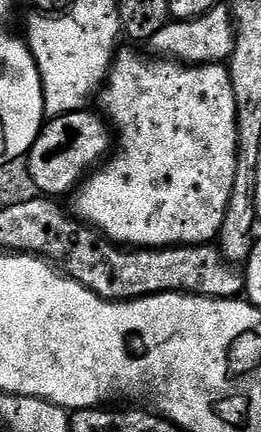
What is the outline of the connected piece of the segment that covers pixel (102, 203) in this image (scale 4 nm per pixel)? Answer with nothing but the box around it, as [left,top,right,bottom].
[72,47,238,249]

